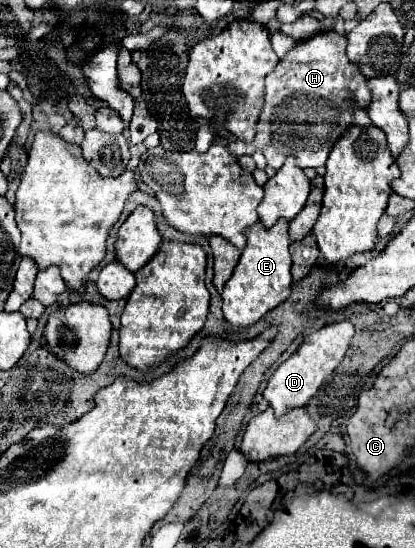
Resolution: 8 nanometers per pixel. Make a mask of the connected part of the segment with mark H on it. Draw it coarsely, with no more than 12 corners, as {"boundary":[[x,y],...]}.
{"boundary":[[317,32],[267,78],[253,144],[267,166],[325,166],[371,102],[347,38]]}

